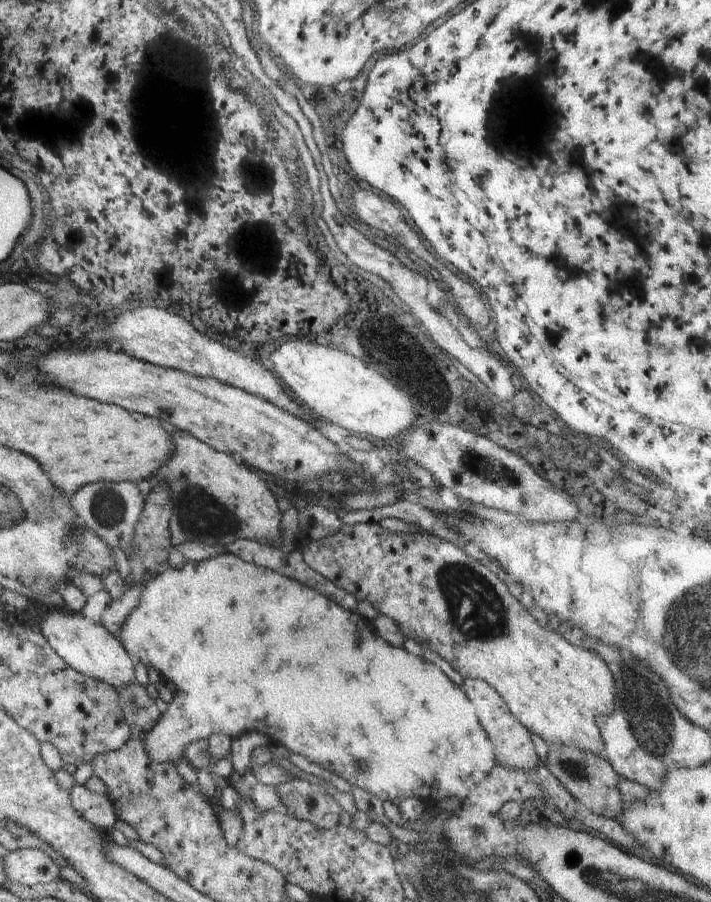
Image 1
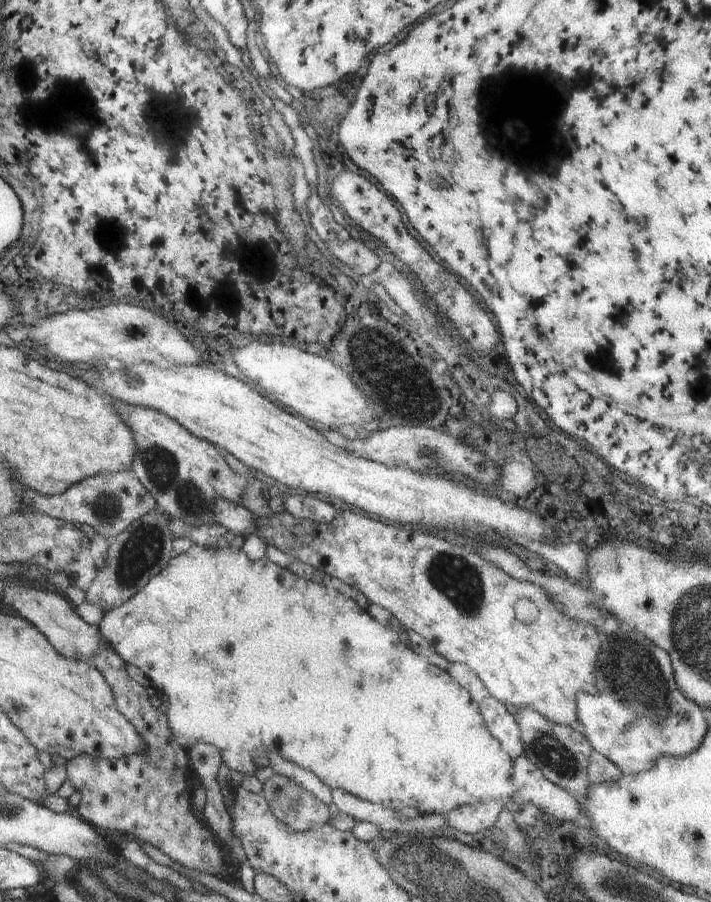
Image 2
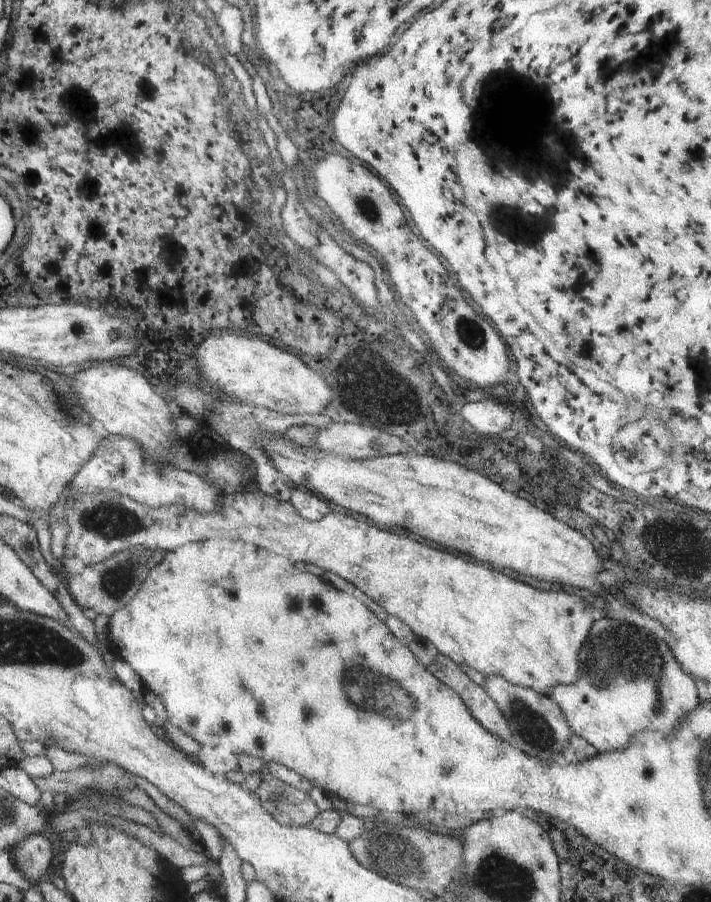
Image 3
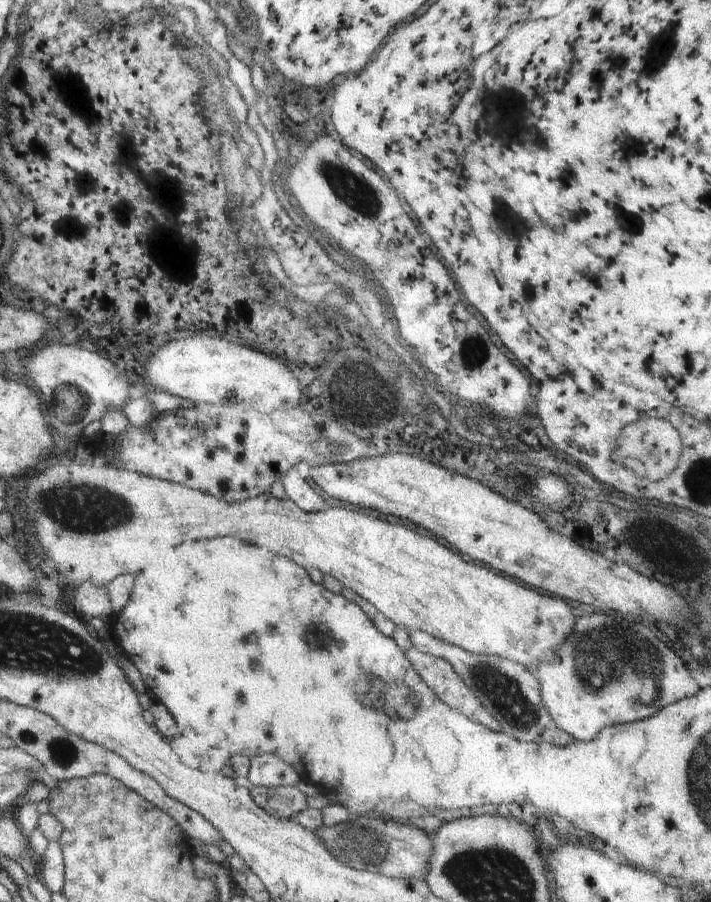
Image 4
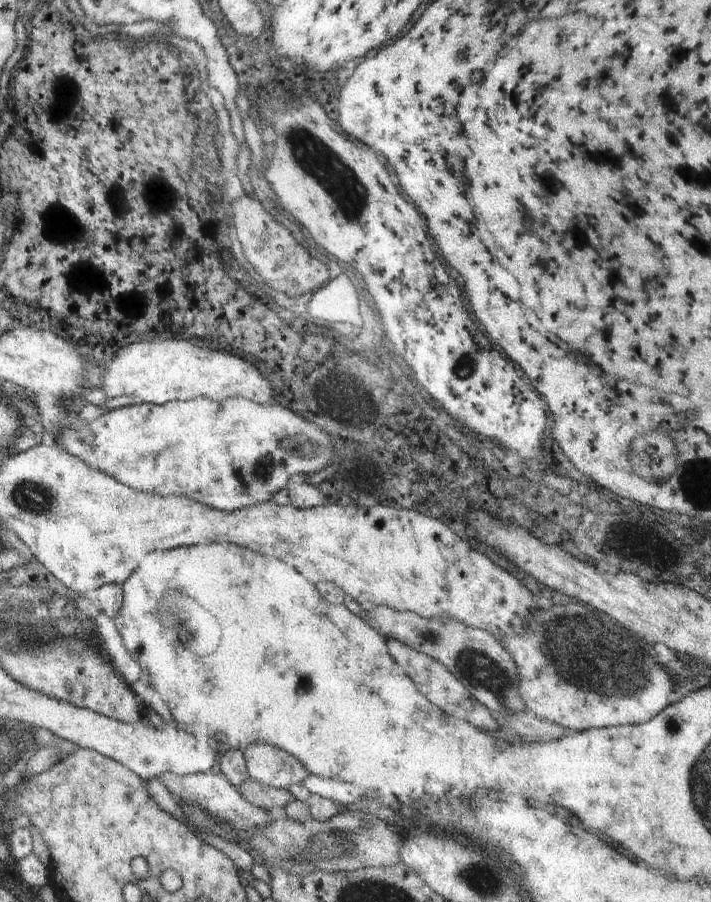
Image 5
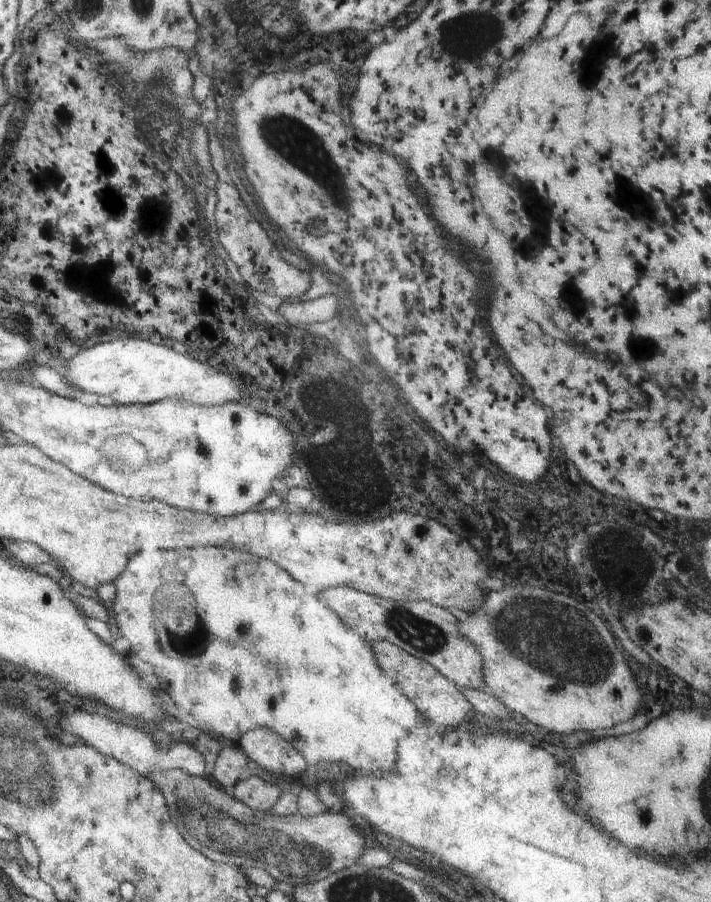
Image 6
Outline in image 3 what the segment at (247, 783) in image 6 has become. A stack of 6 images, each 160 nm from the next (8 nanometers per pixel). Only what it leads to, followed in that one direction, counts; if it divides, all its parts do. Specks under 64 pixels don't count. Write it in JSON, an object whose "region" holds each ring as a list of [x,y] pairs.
{"region":[[[276,777],[262,779],[256,793],[262,808],[287,827],[310,825],[321,811],[309,794]]]}

